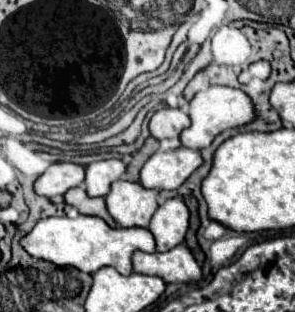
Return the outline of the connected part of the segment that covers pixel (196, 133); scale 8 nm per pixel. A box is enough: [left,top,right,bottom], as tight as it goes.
[180,85,256,151]

